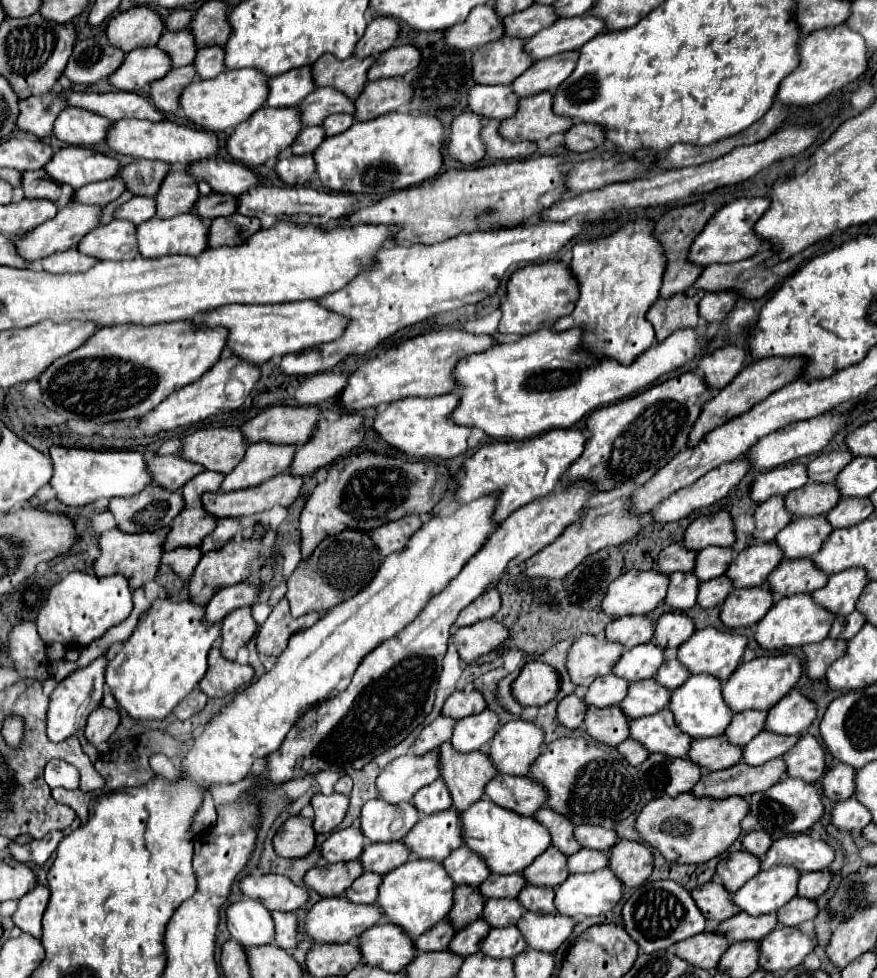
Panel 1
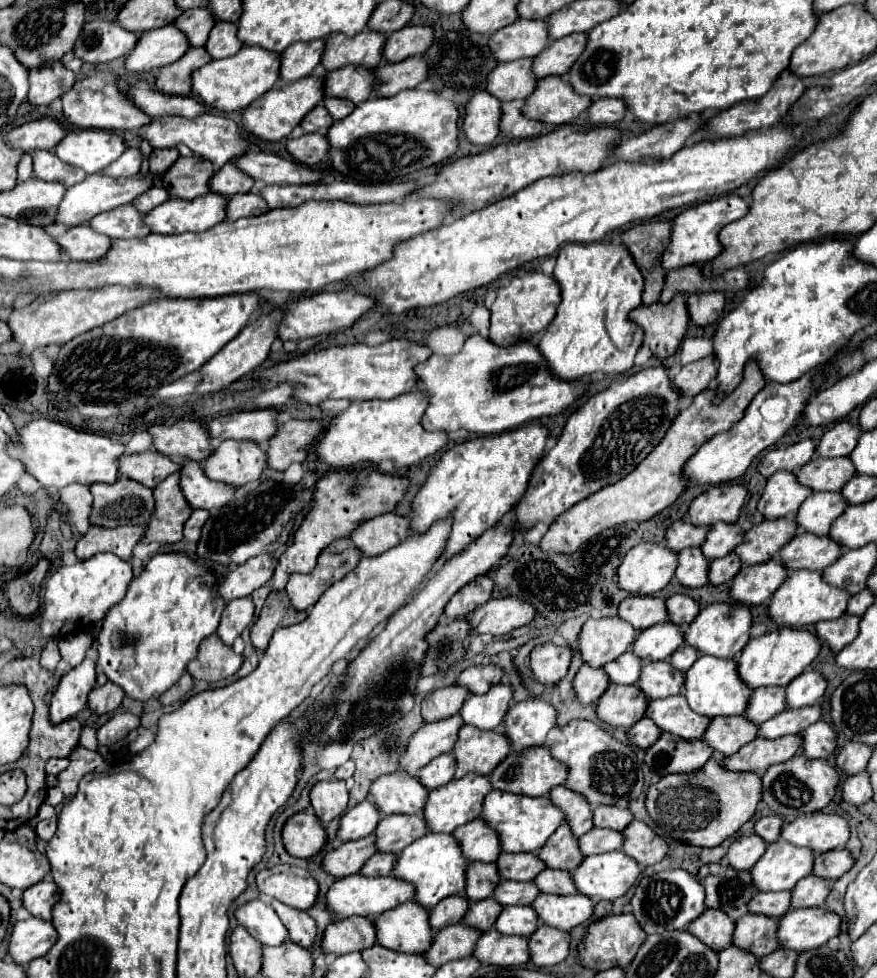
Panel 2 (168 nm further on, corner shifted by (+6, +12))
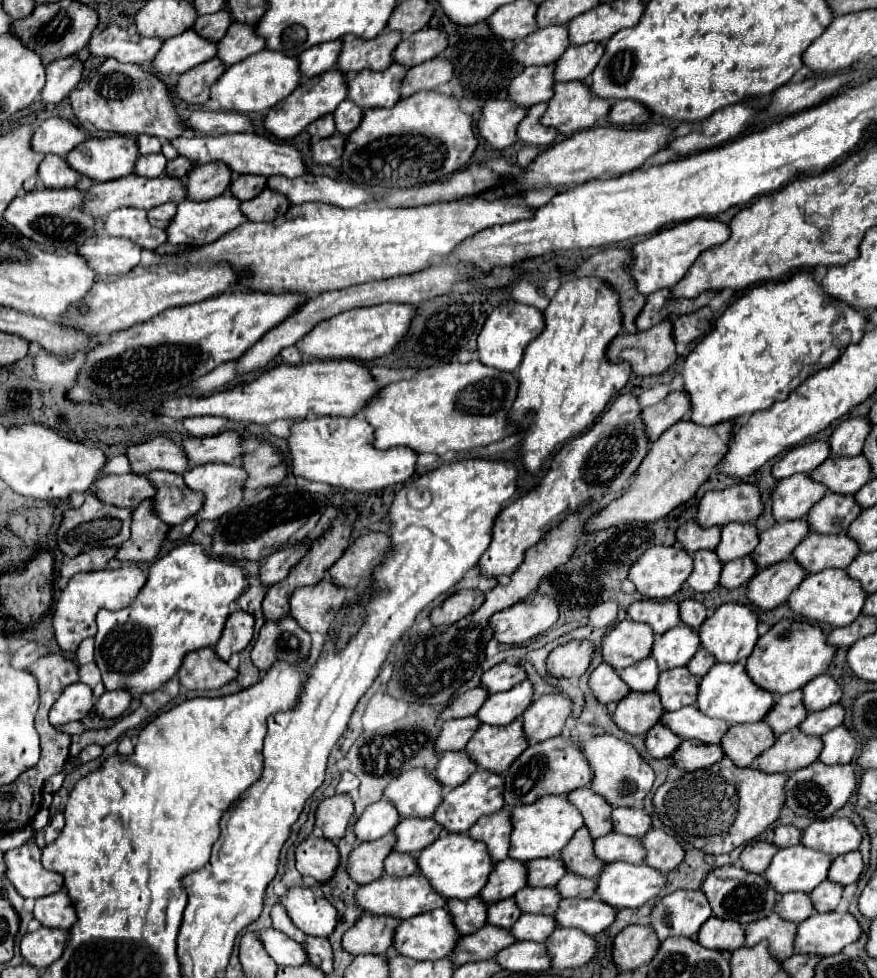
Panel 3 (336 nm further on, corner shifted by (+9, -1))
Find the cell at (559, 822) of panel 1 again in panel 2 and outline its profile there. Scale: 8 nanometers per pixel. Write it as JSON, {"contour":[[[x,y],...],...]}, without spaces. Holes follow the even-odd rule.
{"contour":[[[563,785],[553,787],[549,793],[549,799],[555,807],[559,807],[565,815],[565,823],[571,827],[571,833],[575,837],[581,837],[589,829],[593,829],[591,823],[591,807],[583,797],[577,797],[577,793],[569,793]]]}

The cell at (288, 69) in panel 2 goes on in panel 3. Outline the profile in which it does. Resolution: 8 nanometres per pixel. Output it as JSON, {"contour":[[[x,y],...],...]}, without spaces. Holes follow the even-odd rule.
{"contour":[[[342,38],[334,42],[324,42],[322,46],[312,46],[310,50],[304,50],[298,60],[300,60],[300,70],[302,76],[318,76],[330,68],[336,66],[338,54],[342,50]]]}

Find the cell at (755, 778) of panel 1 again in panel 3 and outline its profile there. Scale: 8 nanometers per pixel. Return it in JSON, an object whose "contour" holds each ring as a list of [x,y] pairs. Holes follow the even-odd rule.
{"contour":[[[800,728],[784,732],[776,738],[776,744],[758,756],[756,766],[762,772],[786,772],[792,774],[798,768],[806,768],[818,760],[822,752],[822,738],[808,736]]]}

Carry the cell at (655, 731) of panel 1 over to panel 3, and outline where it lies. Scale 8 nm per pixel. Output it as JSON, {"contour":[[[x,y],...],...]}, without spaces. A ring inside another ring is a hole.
{"contour":[[[686,706],[676,712],[666,712],[660,722],[670,726],[670,730],[674,730],[680,738],[694,738],[704,744],[718,744],[730,728],[728,722],[702,714],[698,706]]]}

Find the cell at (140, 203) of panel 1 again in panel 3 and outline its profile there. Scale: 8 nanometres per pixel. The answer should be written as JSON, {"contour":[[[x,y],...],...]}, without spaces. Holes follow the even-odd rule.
{"contour":[[[168,202],[168,204],[162,204],[162,206],[156,206],[154,210],[148,212],[148,220],[152,226],[156,228],[168,228],[168,224],[172,222],[172,218],[176,216],[176,204],[174,202]]]}

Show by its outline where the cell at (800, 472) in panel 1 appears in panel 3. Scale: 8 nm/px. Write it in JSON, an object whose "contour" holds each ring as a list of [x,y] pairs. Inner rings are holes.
{"contour":[[[814,440],[804,446],[792,448],[782,460],[778,460],[772,468],[772,474],[782,480],[796,472],[812,472],[830,456],[830,444],[824,440]]]}

